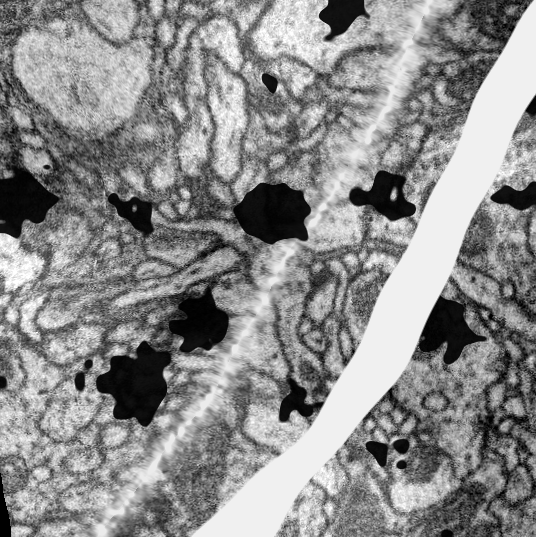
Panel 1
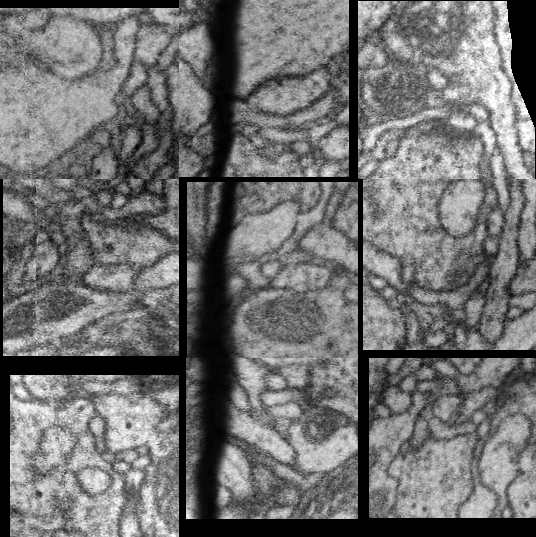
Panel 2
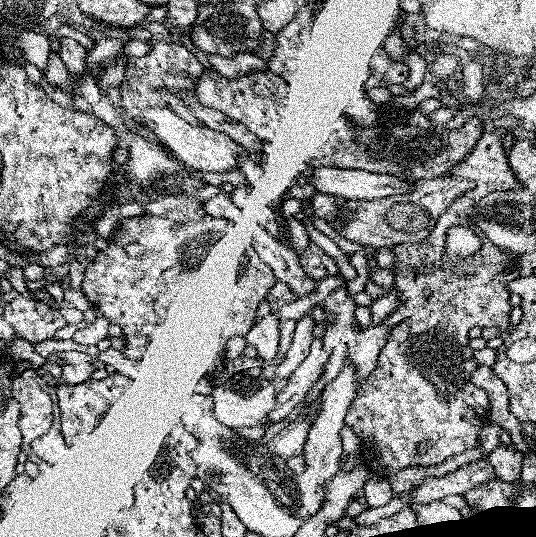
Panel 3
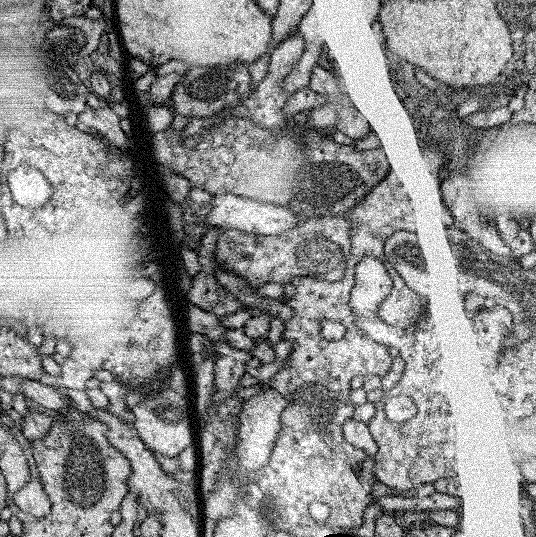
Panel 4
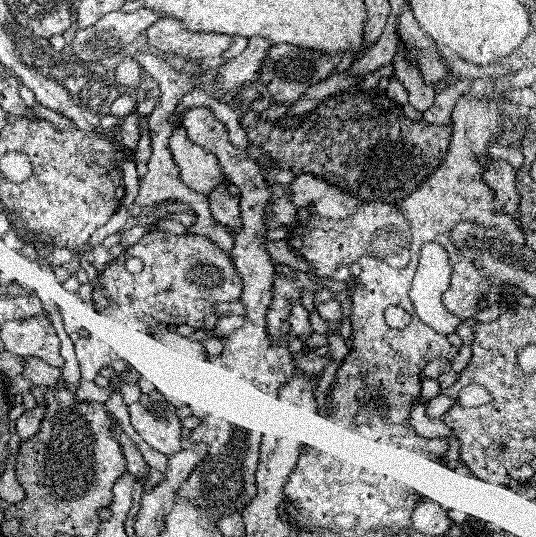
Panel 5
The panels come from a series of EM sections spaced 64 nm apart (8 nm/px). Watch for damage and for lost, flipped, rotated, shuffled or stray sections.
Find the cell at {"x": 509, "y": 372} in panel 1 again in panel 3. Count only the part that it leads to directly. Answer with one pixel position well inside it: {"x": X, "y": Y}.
{"x": 79, "y": 263}

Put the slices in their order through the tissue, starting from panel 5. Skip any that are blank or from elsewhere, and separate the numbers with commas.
5, 4, 3, 2, 1

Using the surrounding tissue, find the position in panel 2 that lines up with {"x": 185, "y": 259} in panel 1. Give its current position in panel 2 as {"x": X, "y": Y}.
{"x": 130, "y": 266}

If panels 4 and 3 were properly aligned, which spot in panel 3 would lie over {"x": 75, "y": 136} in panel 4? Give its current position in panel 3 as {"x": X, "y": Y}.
{"x": 42, "y": 105}

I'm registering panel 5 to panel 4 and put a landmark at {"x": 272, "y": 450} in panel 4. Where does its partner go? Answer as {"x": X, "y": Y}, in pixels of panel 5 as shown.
{"x": 295, "y": 461}

